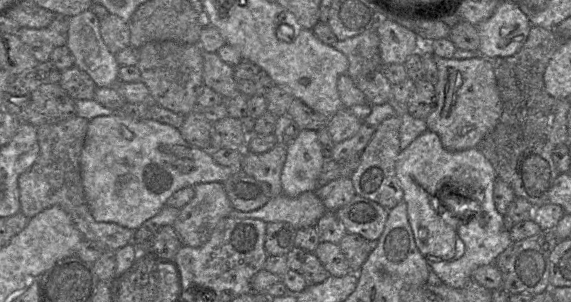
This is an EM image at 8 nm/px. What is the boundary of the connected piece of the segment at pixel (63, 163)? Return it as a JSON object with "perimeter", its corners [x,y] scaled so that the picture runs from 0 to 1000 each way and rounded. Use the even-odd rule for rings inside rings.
{"perimeter":[[[131,381],[102,407],[63,417],[68,510],[56,550],[32,589],[35,699],[49,722],[56,722],[81,689],[102,679],[123,712],[145,791],[177,805],[187,828],[203,831],[233,801],[235,762],[203,738],[170,735],[158,702],[140,556],[154,411],[152,394]]]}

